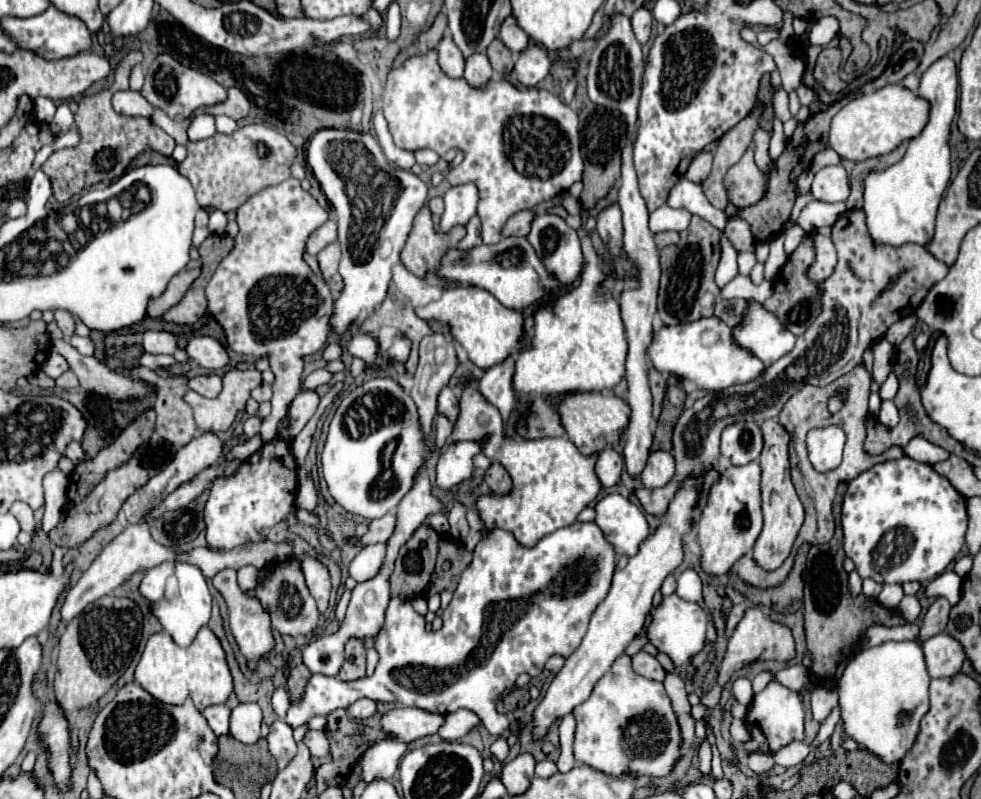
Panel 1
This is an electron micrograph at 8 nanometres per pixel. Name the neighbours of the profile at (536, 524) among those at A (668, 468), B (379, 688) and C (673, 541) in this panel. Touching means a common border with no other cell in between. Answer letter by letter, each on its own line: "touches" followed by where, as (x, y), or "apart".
A: apart
B: touches (522, 544)
C: apart

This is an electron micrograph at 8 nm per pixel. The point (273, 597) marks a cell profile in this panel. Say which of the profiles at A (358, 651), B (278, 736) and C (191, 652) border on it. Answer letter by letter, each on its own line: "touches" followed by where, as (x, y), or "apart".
A: apart
B: apart
C: apart

